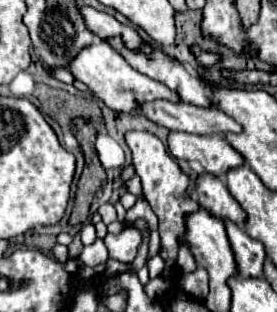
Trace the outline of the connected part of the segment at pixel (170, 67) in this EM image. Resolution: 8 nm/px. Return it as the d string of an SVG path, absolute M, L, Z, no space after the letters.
M114 37L108 39L108 43L140 73L148 75L154 81L164 83L168 89L172 89L182 101L198 105L198 107L208 107L210 101L206 97L206 87L202 85L202 79L198 73L186 69L178 59L162 53L160 49L152 47L152 53L144 53L142 49L128 49L122 39Z

